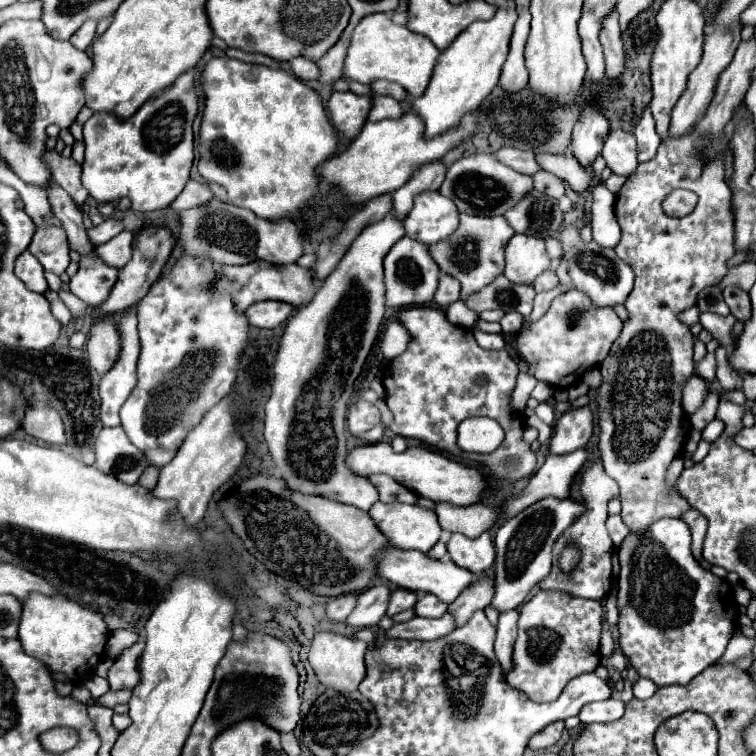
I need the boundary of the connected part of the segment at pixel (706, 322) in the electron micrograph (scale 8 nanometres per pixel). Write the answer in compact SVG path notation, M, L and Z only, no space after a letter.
M700 312L700 324L712 332L712 336L722 344L726 346L726 350L730 352L732 350L732 344L734 344L734 338L730 336L730 330L734 326L734 318L728 316L718 316L718 314L712 314L712 312Z

